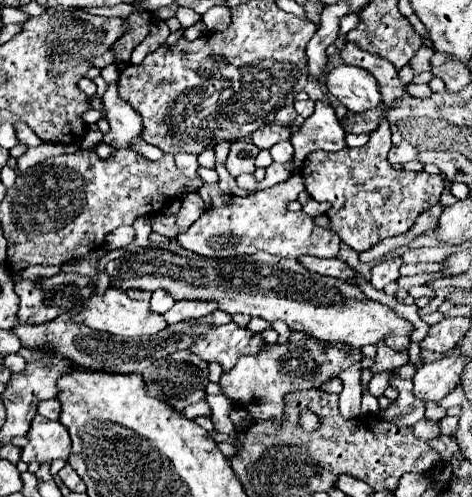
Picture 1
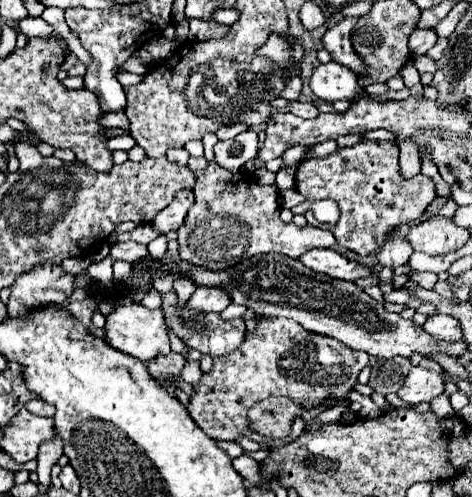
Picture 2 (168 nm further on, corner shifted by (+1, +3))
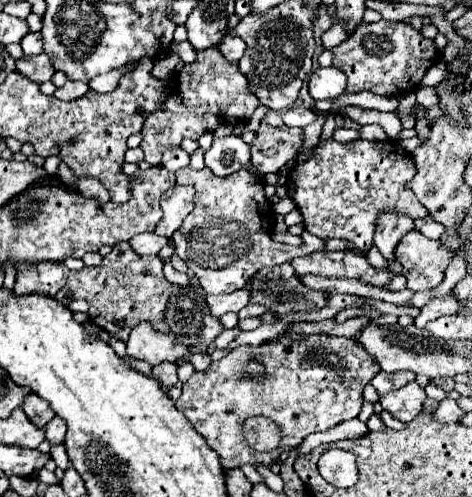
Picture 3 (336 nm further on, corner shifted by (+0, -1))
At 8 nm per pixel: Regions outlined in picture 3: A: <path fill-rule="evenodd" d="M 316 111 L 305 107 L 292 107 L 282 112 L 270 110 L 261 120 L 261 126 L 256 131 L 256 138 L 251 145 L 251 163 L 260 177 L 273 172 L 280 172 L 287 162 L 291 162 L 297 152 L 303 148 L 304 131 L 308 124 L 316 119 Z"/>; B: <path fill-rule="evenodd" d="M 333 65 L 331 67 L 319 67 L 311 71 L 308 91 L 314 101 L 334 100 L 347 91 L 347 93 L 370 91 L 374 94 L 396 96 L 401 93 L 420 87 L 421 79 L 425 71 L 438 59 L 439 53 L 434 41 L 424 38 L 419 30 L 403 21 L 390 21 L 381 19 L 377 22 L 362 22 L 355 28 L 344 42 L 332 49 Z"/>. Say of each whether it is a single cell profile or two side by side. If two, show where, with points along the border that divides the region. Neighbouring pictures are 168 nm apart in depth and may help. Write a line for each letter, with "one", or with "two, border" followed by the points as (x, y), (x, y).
A: two, border (281, 112), (281, 119), (287, 125), (301, 128)
B: two, border (332, 65), (338, 67), (346, 77), (346, 90)

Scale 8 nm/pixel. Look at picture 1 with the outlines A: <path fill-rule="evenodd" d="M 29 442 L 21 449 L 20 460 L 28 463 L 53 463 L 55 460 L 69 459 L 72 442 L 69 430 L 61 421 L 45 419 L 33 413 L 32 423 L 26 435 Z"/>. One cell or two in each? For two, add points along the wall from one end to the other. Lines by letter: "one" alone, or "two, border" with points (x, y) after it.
A: one

